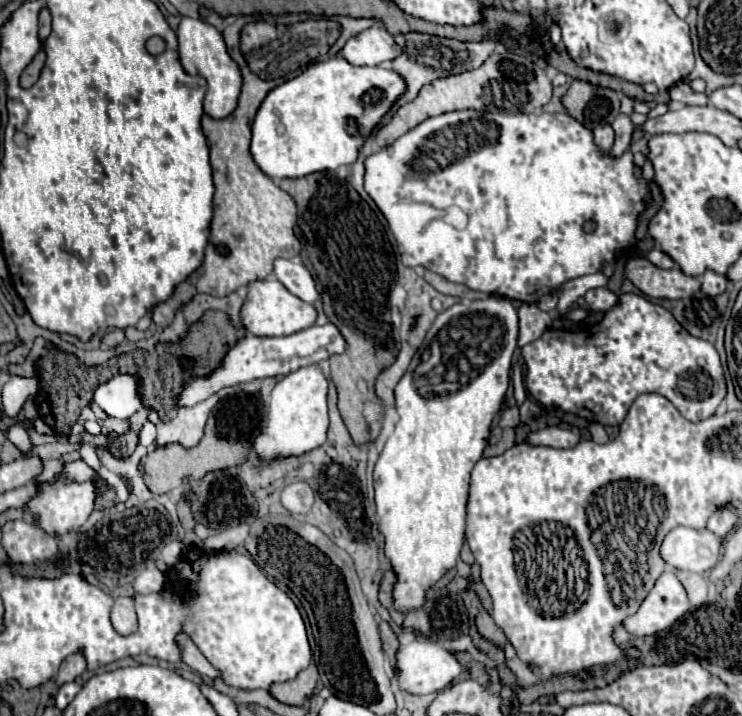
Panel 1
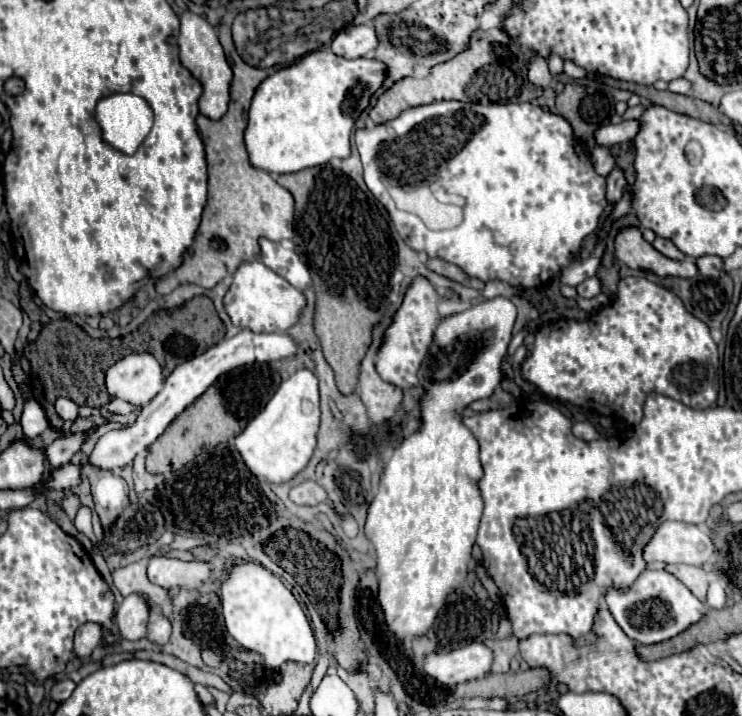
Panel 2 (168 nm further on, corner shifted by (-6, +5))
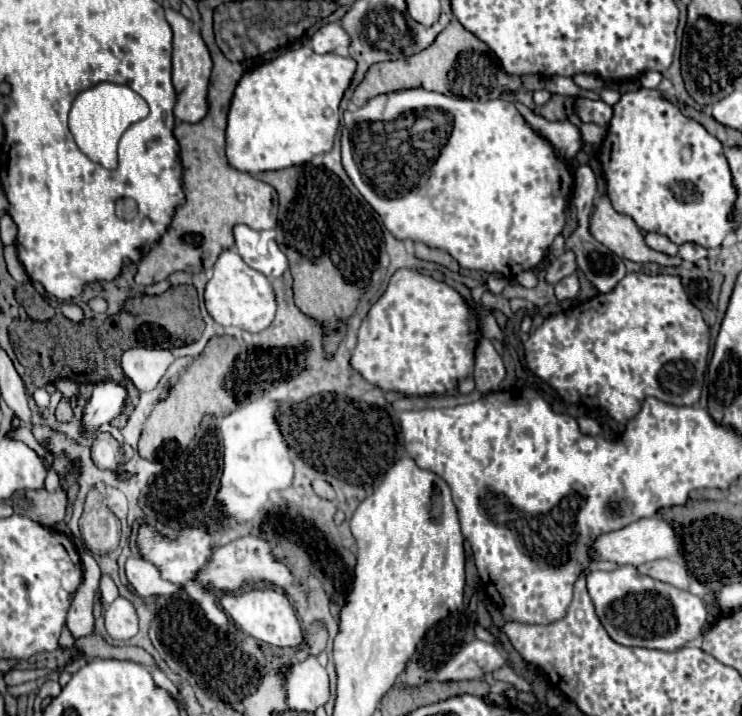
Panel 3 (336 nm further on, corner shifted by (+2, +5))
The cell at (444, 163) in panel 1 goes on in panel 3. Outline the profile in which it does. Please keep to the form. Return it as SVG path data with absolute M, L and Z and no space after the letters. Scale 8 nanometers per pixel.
M425 88L395 90L395 92L389 92L389 94L373 96L361 108L345 110L343 116L341 116L341 128L339 130L341 130L341 162L343 162L343 168L345 168L347 176L351 178L351 182L355 184L355 188L361 192L361 196L381 216L385 228L399 240L409 238L409 240L415 240L415 242L423 242L431 248L441 248L441 250L449 252L461 264L461 268L499 272L501 276L511 280L519 272L533 270L545 258L553 238L565 226L567 194L569 194L569 188L571 188L571 182L573 182L571 170L557 156L557 152L549 144L549 140L531 130L531 126L525 122L525 118L517 112L513 100L495 98L495 100L479 102L479 100L445 96L445 94L439 94L439 92L427 92Z

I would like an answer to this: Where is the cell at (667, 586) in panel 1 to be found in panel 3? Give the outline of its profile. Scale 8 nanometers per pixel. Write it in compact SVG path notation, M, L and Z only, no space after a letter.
M619 566L609 572L589 572L587 590L603 628L617 644L623 646L673 652L701 638L703 628L707 626L707 610L699 596L643 576L635 566Z

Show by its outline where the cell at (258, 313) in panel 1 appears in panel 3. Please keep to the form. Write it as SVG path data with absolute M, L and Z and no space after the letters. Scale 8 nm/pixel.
M233 248L223 250L213 266L213 278L205 284L205 308L211 318L225 328L233 326L247 332L261 332L271 324L275 306L271 282L261 272L247 266Z

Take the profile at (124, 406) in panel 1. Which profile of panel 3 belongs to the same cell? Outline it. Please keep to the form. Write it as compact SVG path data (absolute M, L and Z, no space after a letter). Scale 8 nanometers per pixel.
M131 348L123 352L121 368L139 392L147 392L159 384L173 360L173 354L165 348Z

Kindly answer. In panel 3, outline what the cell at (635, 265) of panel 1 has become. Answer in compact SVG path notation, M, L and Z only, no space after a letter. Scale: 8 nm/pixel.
M599 196L599 200L595 202L595 210L593 210L591 222L589 222L589 232L597 242L605 244L611 252L615 252L621 258L627 258L627 260L633 260L633 262L641 262L641 264L645 264L645 262L655 262L655 264L661 264L661 266L679 266L681 264L679 256L665 256L663 252L657 252L657 250L649 248L645 244L643 234L639 232L637 224L629 216L623 216L623 214L615 212L607 196Z

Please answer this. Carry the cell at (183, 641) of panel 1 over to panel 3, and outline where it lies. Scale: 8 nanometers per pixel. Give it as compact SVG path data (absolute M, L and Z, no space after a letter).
M103 576L101 578L101 586L99 586L99 590L101 590L101 596L99 596L99 602L101 602L101 606L107 606L111 600L115 600L117 598L117 586L115 586L115 582L109 578L109 576Z

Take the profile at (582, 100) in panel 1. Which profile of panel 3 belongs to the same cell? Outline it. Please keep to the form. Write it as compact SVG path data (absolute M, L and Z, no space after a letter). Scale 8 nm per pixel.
M559 94L551 96L551 100L545 106L541 106L539 114L545 116L547 120L565 120L565 118L569 118L567 98L565 96L559 96Z

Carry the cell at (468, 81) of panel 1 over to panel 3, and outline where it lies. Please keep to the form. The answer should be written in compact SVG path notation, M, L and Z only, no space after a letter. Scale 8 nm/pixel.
M455 18L449 22L449 26L437 36L437 40L417 52L417 56L409 56L405 60L387 60L385 64L373 64L373 68L369 68L369 72L365 74L363 82L355 88L353 92L353 102L357 106L363 106L369 98L377 96L377 94L387 94L393 90L403 90L403 88L425 88L425 90L433 90L433 92L441 92L441 94L451 94L449 90L449 82L447 82L447 72L453 68L457 56L461 52L471 52L471 50L485 50L485 44L471 32L467 32Z

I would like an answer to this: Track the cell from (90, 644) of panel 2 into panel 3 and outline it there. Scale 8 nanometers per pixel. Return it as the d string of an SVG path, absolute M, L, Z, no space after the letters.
M85 552L81 556L81 568L83 568L83 582L79 584L73 604L67 612L67 626L75 638L87 636L93 632L93 604L95 604L95 592L99 588L101 570L93 556Z

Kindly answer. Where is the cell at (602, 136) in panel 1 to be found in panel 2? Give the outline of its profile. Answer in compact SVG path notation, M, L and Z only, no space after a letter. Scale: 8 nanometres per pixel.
M595 146L589 154L591 154L591 162L593 162L595 170L597 170L601 176L607 176L607 174L613 170L613 166L615 166L615 158L613 158L613 154L611 154L609 148Z

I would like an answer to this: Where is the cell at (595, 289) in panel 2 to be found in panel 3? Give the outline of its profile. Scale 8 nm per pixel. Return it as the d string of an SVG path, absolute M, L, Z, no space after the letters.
M575 274L571 276L565 276L561 282L555 284L555 296L557 300L571 300L571 298L577 298L579 294L579 280Z

